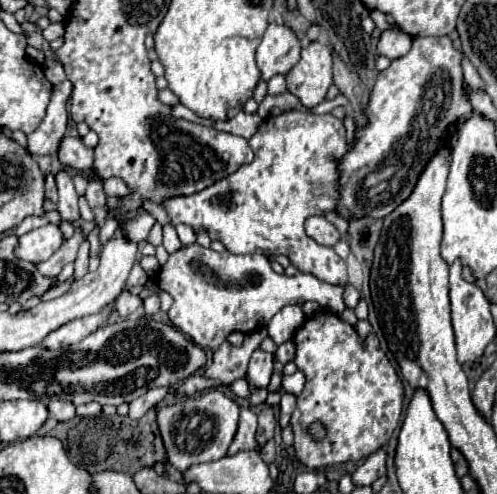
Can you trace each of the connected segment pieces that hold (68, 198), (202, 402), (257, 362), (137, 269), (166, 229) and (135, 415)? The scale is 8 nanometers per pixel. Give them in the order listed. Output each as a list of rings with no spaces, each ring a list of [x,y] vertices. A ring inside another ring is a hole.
[[[59,172],[57,174],[57,188],[59,188],[59,200],[57,200],[57,212],[61,216],[61,220],[67,222],[77,222],[79,220],[79,206],[77,206],[77,192],[73,188],[73,180],[69,176],[69,172]]]
[[[211,390],[209,394],[197,398],[183,398],[183,402],[161,408],[157,412],[157,422],[167,448],[169,464],[175,470],[185,472],[195,464],[221,460],[237,432],[237,420],[239,406],[219,390]]]
[[[255,350],[249,360],[247,378],[255,388],[267,388],[273,374],[273,354],[267,354],[263,350]]]
[[[135,262],[131,274],[129,274],[129,280],[127,280],[127,286],[143,286],[147,282],[147,274],[143,272],[143,268],[139,266],[139,262]]]
[[[172,224],[163,226],[162,245],[169,254],[176,252],[182,247],[182,243],[179,240],[175,227]]]
[[[151,388],[143,396],[135,398],[133,402],[129,402],[129,414],[127,416],[131,420],[139,420],[143,414],[147,414],[147,410],[157,406],[165,398],[165,394],[167,394],[167,388]]]

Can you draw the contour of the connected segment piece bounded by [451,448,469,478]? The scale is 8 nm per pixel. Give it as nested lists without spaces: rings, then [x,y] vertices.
[[[451,450],[451,458],[453,458],[453,464],[455,464],[455,474],[459,476],[459,478],[463,478],[467,472],[469,472],[469,468],[467,468],[467,462],[465,462],[465,458],[461,456],[461,452],[459,450]]]

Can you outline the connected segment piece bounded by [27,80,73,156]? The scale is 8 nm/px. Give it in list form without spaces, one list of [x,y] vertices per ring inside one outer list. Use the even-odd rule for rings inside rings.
[[[63,80],[61,84],[53,86],[51,92],[51,108],[47,108],[47,116],[39,124],[35,132],[27,136],[29,140],[29,152],[35,156],[55,154],[59,148],[59,142],[67,128],[67,100],[73,92],[73,84],[69,80]]]

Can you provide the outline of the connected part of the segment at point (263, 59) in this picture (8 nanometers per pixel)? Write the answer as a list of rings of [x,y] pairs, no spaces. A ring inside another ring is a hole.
[[[269,24],[257,48],[257,66],[263,80],[275,74],[287,74],[299,62],[301,42],[297,34],[285,24]]]

